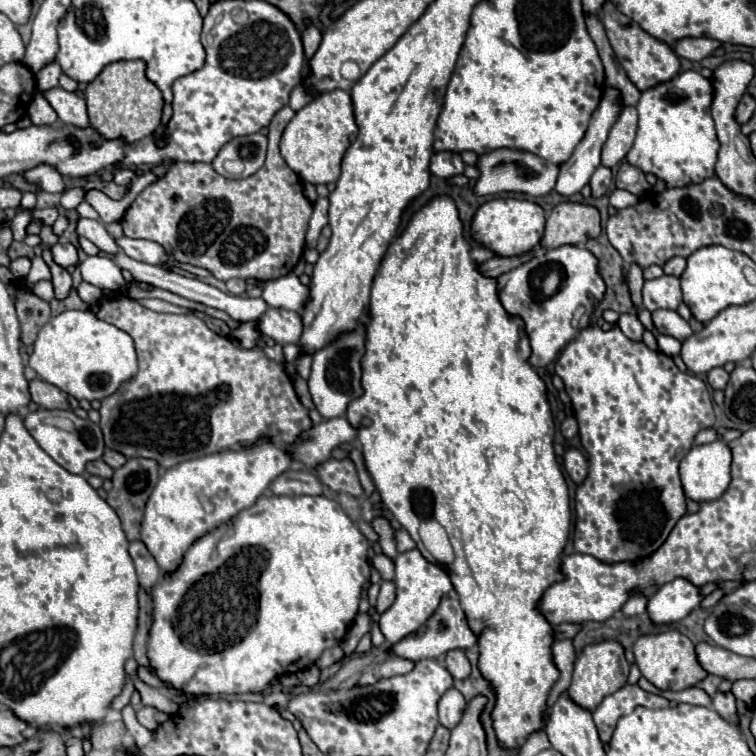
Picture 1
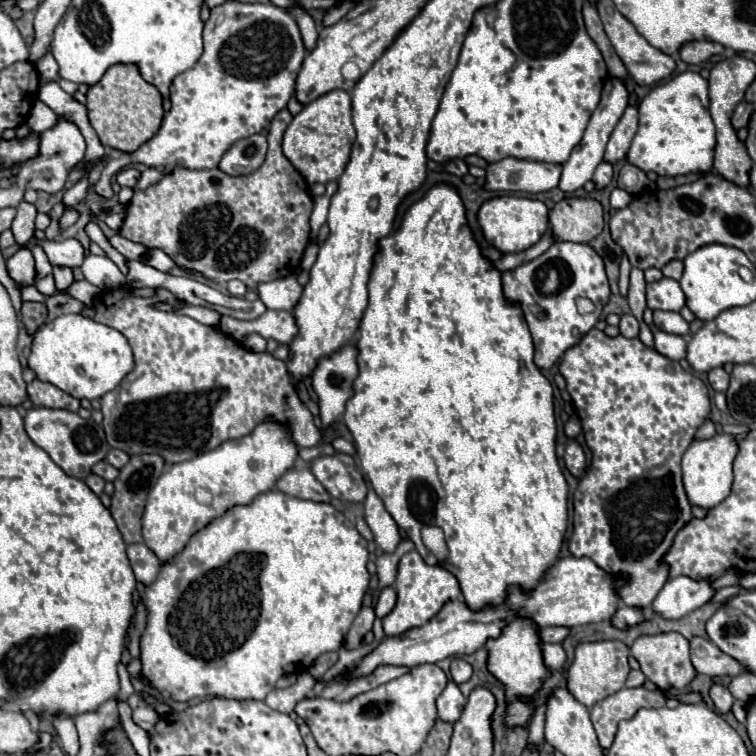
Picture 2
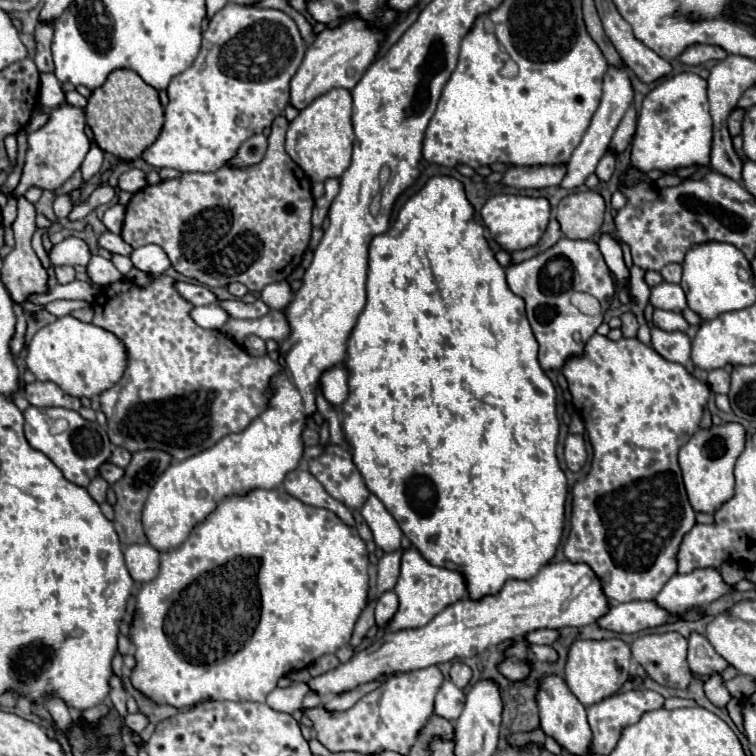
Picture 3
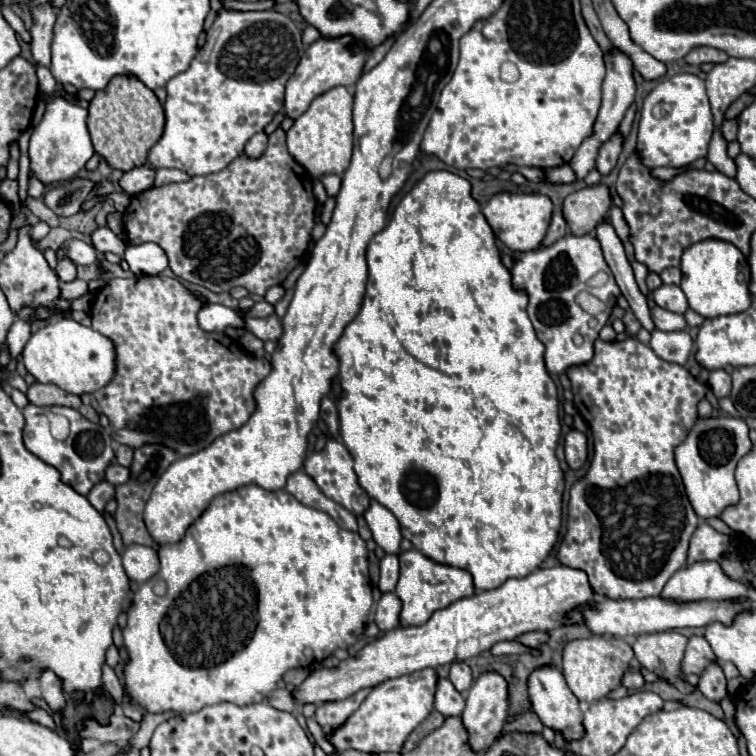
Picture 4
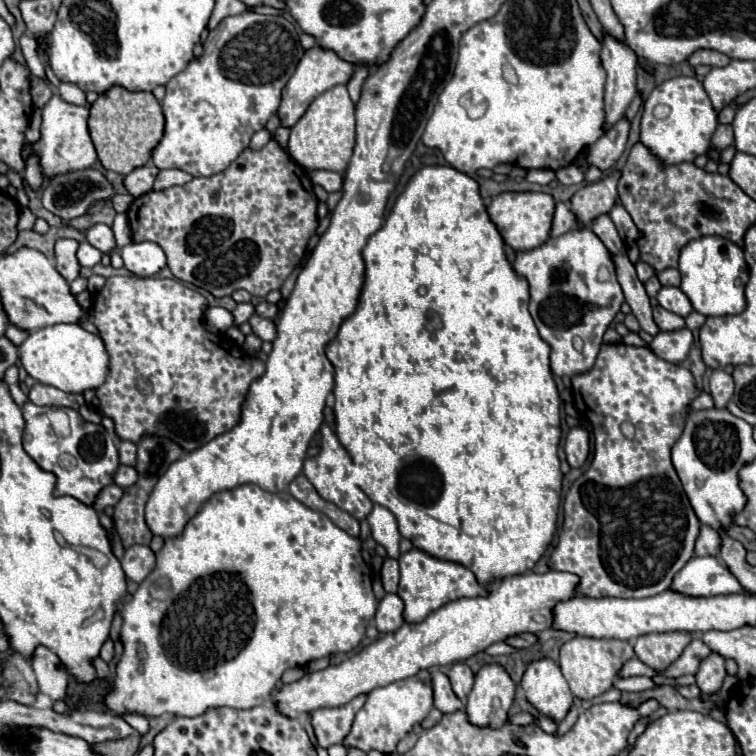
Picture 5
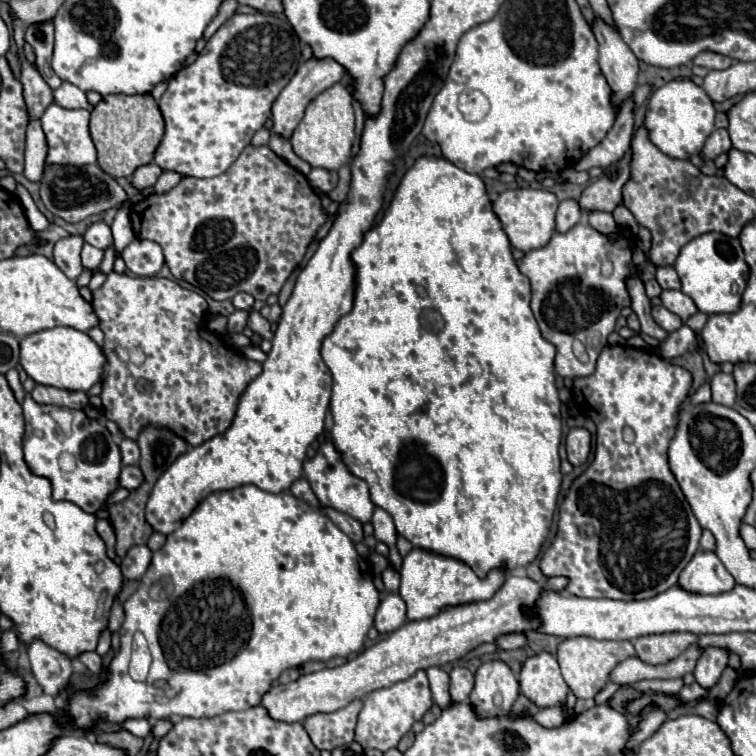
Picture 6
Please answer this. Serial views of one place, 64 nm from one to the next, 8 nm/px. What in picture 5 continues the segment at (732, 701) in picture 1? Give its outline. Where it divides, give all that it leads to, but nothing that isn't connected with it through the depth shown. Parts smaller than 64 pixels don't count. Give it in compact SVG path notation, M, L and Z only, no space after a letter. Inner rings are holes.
M710 652L710 656L706 656L700 662L700 668L696 672L696 684L704 694L716 692L726 676L726 668L724 668L724 658L716 652Z

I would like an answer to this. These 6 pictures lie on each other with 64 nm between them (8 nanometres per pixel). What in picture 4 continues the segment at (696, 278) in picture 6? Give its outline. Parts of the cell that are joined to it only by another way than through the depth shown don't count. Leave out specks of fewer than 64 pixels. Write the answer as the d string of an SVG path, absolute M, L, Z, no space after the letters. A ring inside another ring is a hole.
M700 240L684 250L682 256L682 292L688 298L692 310L704 318L716 318L724 314L738 314L750 306L750 270L744 254L724 240Z

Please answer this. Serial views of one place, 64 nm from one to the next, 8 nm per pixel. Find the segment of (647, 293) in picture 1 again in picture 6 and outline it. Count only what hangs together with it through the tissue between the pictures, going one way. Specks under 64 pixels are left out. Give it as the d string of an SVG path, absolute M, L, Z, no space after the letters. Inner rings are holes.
M664 290L664 292L660 294L660 300L662 300L662 304L664 304L670 312L674 312L676 316L680 316L682 322L686 322L692 314L698 312L698 308L696 308L696 304L692 302L692 298L688 298L688 296L686 296L684 292L680 292L680 290Z

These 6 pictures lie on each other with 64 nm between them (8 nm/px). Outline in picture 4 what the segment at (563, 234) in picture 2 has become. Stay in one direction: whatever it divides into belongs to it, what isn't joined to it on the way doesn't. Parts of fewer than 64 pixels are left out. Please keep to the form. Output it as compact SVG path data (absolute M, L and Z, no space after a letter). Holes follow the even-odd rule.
M596 184L572 192L564 200L564 218L576 236L590 234L612 206L610 186Z

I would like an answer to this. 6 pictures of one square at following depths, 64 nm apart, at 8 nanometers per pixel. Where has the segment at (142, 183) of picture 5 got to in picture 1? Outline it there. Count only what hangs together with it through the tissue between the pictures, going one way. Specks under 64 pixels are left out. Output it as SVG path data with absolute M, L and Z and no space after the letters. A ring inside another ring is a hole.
M130 168L116 170L116 174L114 174L114 182L116 182L116 184L120 184L120 186L130 186L130 184L132 184L132 180L134 180L136 176L138 176L138 174L136 174L134 170L130 170Z

